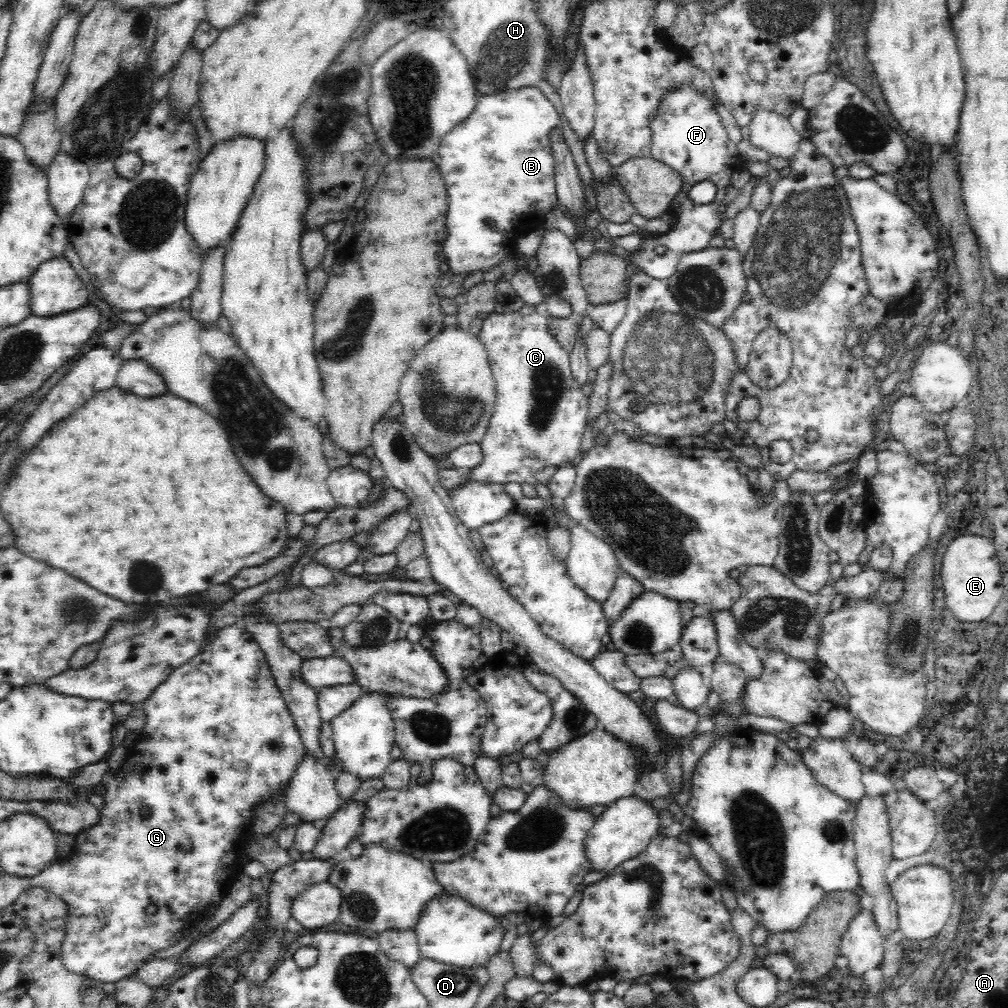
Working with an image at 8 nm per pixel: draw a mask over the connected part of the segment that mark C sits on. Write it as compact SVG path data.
M524 303L518 310L492 312L483 320L479 335L490 361L491 373L495 382L496 406L490 418L488 430L480 441L483 461L470 470L469 482L488 482L521 485L535 485L535 474L546 467L556 468L572 461L580 453L582 435L588 419L588 397L582 393L571 373L570 353L556 341L548 324L536 305Z

